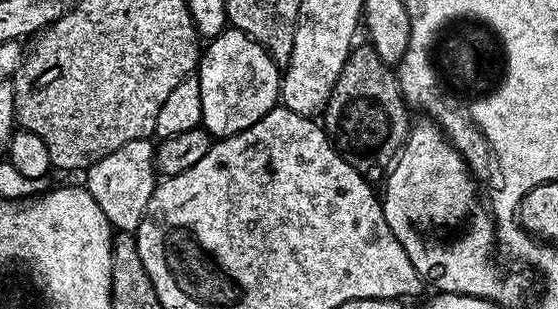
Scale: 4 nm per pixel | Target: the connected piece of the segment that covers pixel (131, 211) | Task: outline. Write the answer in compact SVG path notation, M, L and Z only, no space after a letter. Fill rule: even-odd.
M150 139L125 142L125 146L117 146L113 154L105 154L105 158L86 169L85 176L86 190L97 202L97 206L101 206L107 220L137 222L145 214L157 183L155 144Z

